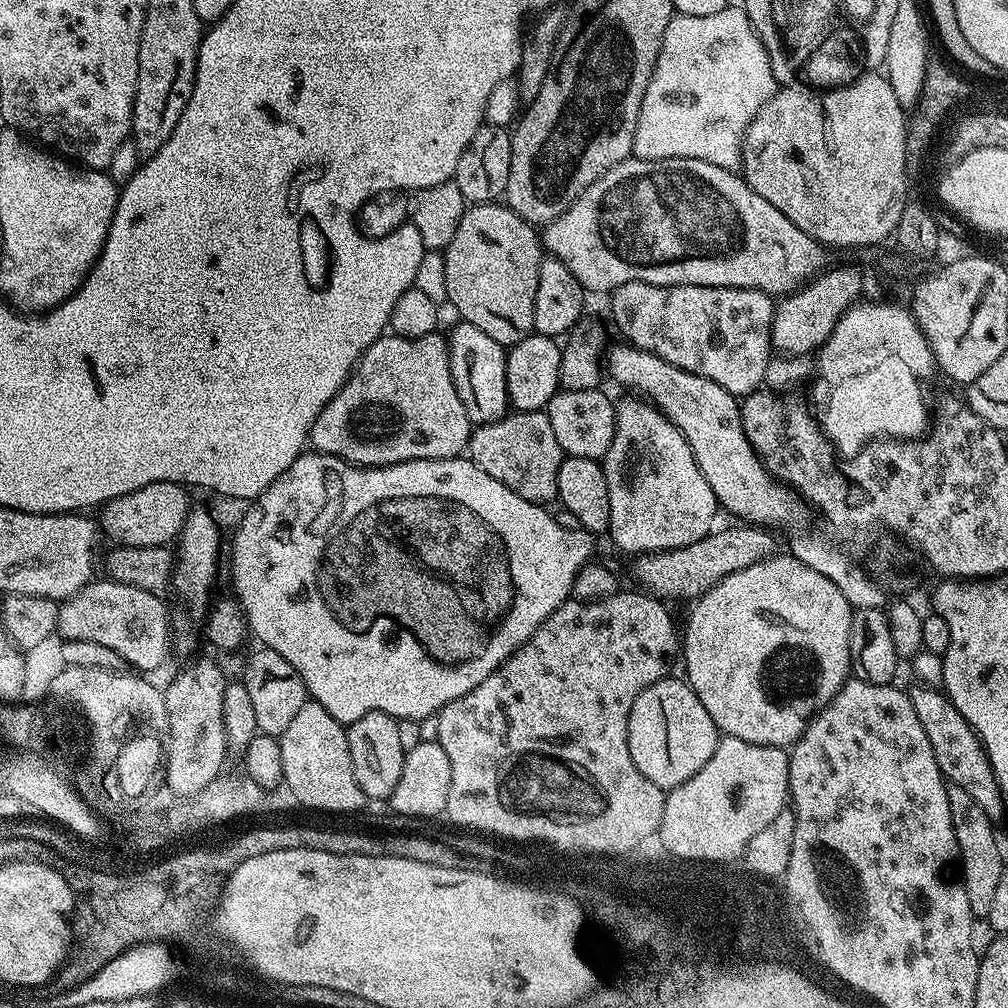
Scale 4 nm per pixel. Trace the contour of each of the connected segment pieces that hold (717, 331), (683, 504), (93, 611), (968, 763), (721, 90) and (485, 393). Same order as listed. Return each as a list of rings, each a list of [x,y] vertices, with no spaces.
[[[626,282],[612,289],[612,320],[623,339],[636,348],[646,350],[690,374],[718,382],[722,390],[743,398],[757,391],[764,384],[766,366],[773,355],[772,313],[773,297],[749,288],[711,288],[671,284],[662,288],[646,282]]]
[[[632,399],[616,404],[616,436],[612,439],[612,452],[628,452],[628,480],[613,479],[608,485],[607,535],[612,536],[622,551],[631,554],[690,546],[713,531],[715,524],[712,523],[718,513],[716,495],[710,490],[710,482],[702,478],[702,470],[698,470],[698,462],[678,426],[670,423],[648,400]]]
[[[102,578],[94,580],[78,594],[60,604],[57,633],[61,639],[70,641],[86,641],[101,643],[102,646],[114,650],[124,662],[133,669],[148,673],[158,669],[170,654],[170,616],[161,597],[149,591],[125,583],[114,583]]]
[[[917,683],[916,689],[908,692],[910,702],[914,706],[914,714],[918,714],[918,722],[922,722],[922,730],[926,730],[926,738],[930,738],[930,746],[934,750],[934,758],[938,758],[938,766],[942,770],[948,784],[957,784],[986,810],[986,814],[994,822],[1004,812],[1006,797],[1000,792],[992,767],[988,761],[986,750],[977,738],[975,730],[958,714],[956,707],[948,701],[947,695],[939,687]]]
[[[729,6],[718,10],[718,14],[706,14],[705,16],[682,16],[673,15],[670,26],[666,26],[666,34],[662,38],[660,53],[656,59],[656,65],[652,71],[650,82],[646,86],[646,94],[642,98],[640,107],[640,117],[636,123],[636,133],[632,143],[632,151],[635,159],[638,160],[665,160],[666,158],[698,158],[702,162],[710,162],[714,166],[731,168],[733,170],[740,168],[740,146],[744,142],[744,135],[750,126],[752,119],[762,110],[764,103],[776,93],[778,85],[774,74],[770,70],[770,58],[766,46],[760,40],[760,36],[754,30],[750,22],[748,13],[740,6]]]
[[[456,322],[452,336],[447,337],[450,370],[458,398],[466,406],[466,414],[473,425],[489,424],[501,420],[509,411],[508,391],[506,390],[506,348],[494,342],[490,334],[478,330],[478,326]]]

